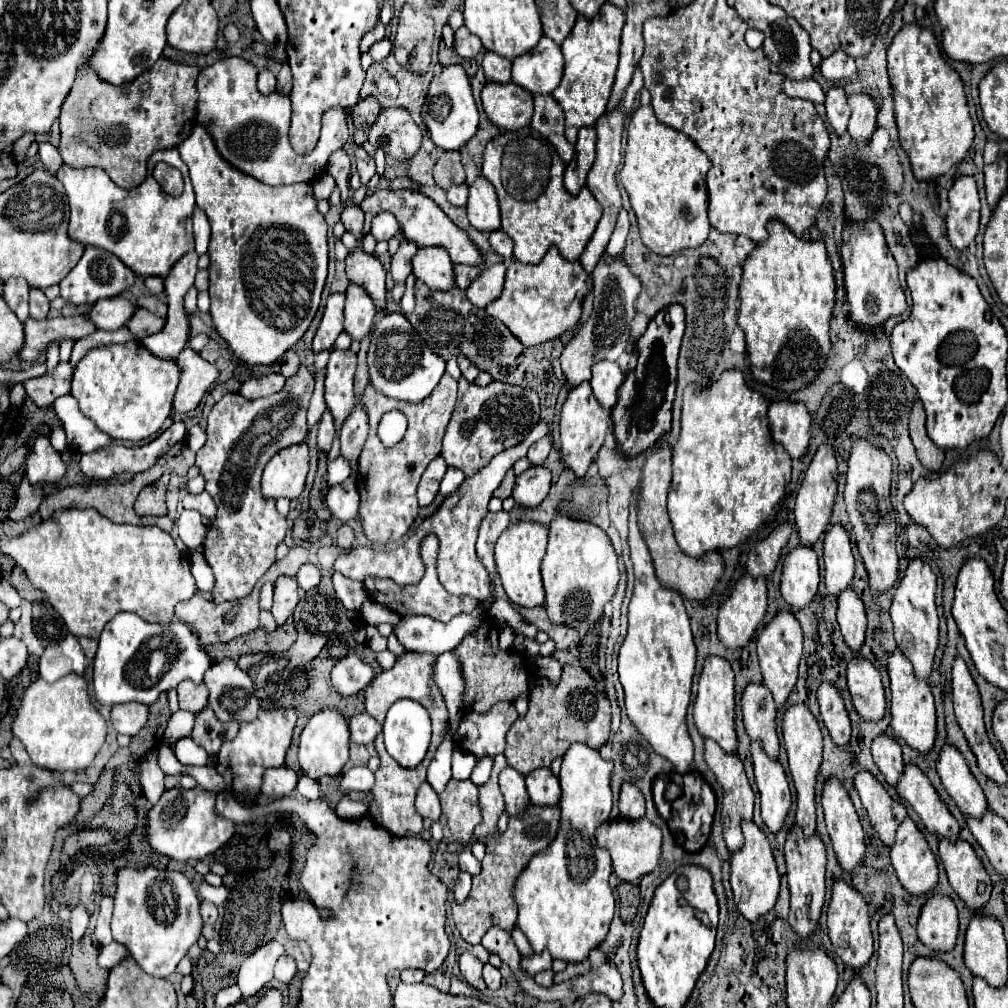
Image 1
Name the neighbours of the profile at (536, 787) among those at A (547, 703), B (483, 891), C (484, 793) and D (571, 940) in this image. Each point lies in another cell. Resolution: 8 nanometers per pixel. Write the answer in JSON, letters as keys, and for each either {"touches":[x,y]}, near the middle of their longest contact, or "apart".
{"A":{"touches":[536,769]},"B":{"touches":[543,805]},"C":"apart","D":{"touches":[560,790]}}

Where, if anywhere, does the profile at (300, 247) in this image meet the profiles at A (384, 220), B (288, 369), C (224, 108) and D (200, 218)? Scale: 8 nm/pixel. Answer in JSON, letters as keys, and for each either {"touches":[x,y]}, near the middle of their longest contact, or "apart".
{"A":"apart","B":{"touches":[285,352]},"C":{"touches":[243,171]},"D":{"touches":[209,225]}}

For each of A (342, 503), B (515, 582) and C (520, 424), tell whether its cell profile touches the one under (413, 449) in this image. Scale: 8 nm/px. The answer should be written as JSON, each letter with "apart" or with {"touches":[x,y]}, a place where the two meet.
{"A":{"touches":[359,500]},"B":"apart","C":{"touches":[450,417]}}

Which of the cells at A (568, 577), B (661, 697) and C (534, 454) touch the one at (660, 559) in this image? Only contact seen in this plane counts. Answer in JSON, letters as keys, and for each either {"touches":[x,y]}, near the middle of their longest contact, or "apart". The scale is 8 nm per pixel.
{"A":"apart","B":{"touches":[650,551]},"C":"apart"}

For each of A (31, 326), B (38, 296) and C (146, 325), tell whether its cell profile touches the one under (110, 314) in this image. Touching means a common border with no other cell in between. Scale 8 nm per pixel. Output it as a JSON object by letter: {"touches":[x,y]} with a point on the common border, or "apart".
{"A":{"touches":[91,321]},"B":"apart","C":{"touches":[132,315]}}

